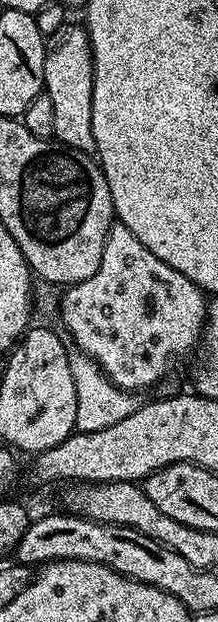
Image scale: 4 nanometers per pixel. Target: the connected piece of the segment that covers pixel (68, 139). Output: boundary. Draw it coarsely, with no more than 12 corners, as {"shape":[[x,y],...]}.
{"shape":[[86,26],[47,53],[54,138],[94,152],[93,57]]}

